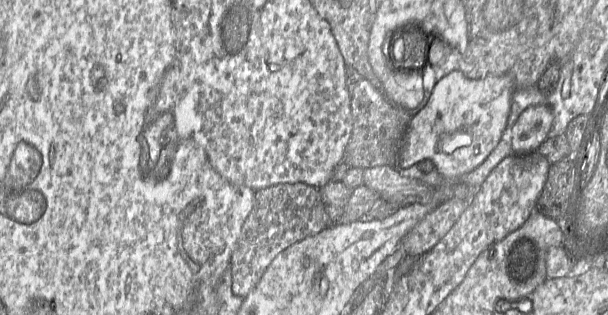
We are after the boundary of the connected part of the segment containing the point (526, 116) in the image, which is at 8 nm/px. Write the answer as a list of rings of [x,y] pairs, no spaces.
[[[537,105],[527,108],[512,127],[512,155],[537,152],[549,137],[553,119],[550,107]]]

